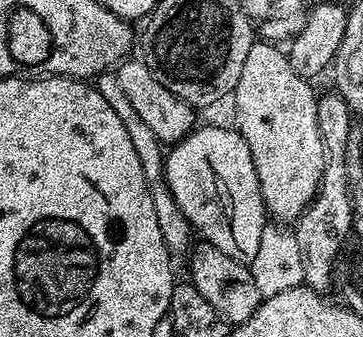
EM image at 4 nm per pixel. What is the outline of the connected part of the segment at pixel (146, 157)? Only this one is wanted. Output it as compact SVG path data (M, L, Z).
M107 70L97 77L96 87L100 98L104 98L104 102L108 102L108 106L112 106L116 118L120 118L120 122L124 126L124 130L128 130L128 138L132 141L132 147L136 149L136 155L140 157L140 166L144 170L144 178L150 187L152 194L152 206L156 210L156 222L160 226L160 234L164 234L164 246L168 246L168 250L172 254L189 253L192 248L192 229L188 221L184 218L184 214L176 206L176 202L172 198L172 194L166 185L166 152L164 146L156 138L156 134L152 134L152 129L140 119L140 113L132 106L132 101L124 94L124 89L120 87L117 75L113 71Z

